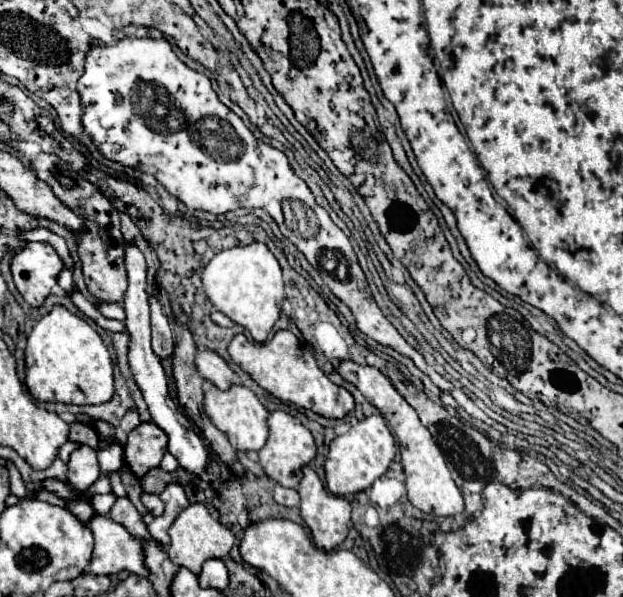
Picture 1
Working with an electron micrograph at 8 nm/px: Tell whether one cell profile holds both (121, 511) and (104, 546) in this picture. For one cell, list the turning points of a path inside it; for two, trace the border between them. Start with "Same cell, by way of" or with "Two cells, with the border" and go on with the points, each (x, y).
Two cells, with the border (108, 516), (142, 540)

